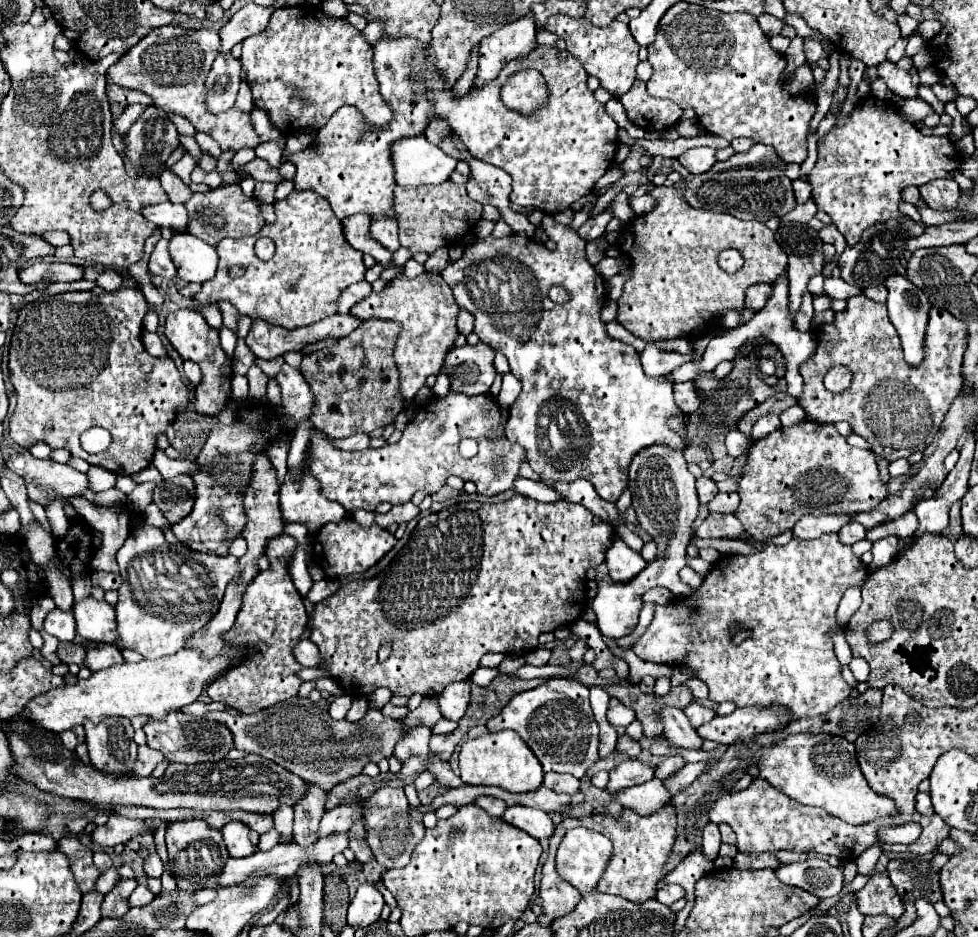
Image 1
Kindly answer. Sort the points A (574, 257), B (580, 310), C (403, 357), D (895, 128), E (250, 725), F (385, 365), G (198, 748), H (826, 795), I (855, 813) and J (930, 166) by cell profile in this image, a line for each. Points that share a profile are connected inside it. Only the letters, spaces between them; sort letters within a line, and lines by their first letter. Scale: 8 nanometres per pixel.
A B
C
D J
E
F
G
H I

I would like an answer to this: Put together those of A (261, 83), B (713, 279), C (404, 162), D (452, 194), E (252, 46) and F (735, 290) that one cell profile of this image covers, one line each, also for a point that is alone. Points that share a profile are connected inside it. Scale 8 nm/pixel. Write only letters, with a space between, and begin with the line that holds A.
A E
B F
C
D

